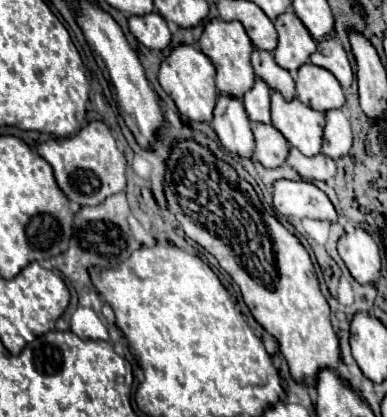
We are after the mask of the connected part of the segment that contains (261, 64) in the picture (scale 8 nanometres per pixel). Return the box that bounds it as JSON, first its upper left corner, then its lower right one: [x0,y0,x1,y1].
[251,48,295,100]

